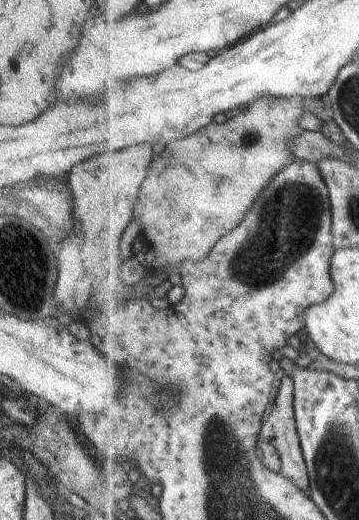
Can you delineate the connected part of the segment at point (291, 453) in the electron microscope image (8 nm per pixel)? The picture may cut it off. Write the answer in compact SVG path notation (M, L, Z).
M285 375L282 379L279 395L276 401L276 407L269 412L265 425L261 429L260 439L265 439L269 443L274 443L282 457L282 474L298 483L309 495L312 488L310 480L310 471L303 451L302 437L298 430L298 417L296 415L296 385L293 376Z

